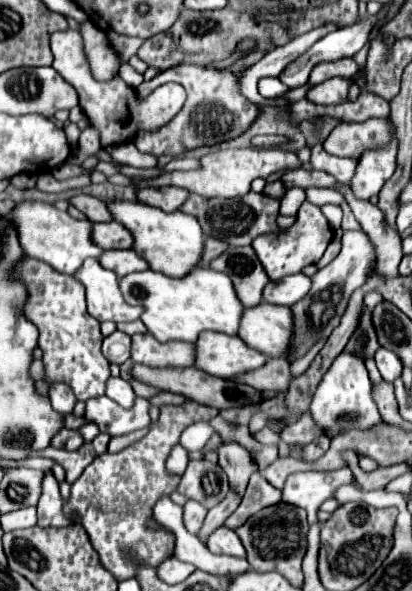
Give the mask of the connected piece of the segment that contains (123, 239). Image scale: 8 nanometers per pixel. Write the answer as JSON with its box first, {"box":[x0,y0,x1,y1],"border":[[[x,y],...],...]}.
{"box":[92,221,134,251],"border":[[[112,221],[112,223],[94,223],[92,239],[96,239],[98,247],[102,247],[106,251],[108,249],[132,249],[132,245],[134,245],[134,237],[118,221]]]}

